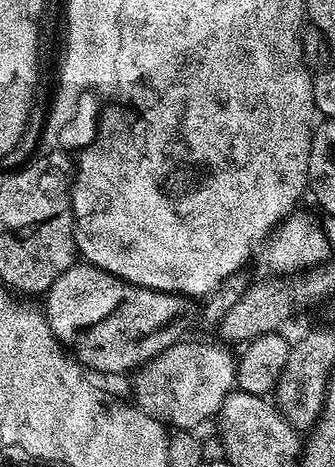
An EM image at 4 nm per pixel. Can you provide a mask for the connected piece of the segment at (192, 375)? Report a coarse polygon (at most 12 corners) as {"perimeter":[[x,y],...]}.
{"perimeter":[[184,339],[137,373],[138,408],[198,430],[237,385],[226,344]]}

